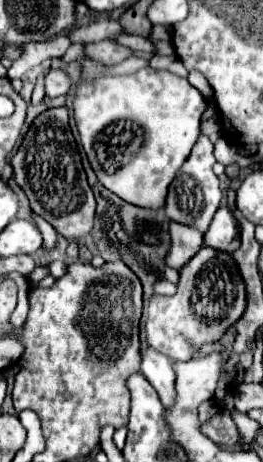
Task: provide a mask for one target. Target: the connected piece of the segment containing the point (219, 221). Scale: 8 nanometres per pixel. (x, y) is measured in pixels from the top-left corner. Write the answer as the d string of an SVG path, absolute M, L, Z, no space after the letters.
M227 205L219 207L213 217L213 223L209 225L209 231L205 233L205 245L215 247L217 251L233 253L237 247L231 245L237 245L237 237L239 237L237 219L231 215Z

